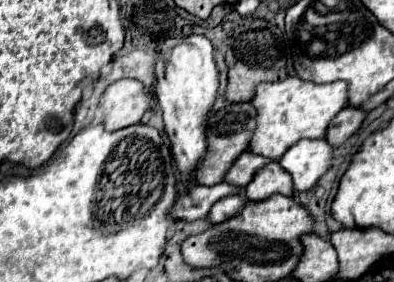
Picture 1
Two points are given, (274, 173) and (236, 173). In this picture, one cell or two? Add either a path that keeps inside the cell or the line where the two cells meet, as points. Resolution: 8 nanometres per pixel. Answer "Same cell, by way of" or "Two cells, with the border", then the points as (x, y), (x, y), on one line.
Two cells, with the border (245, 187), (254, 179), (256, 172), (259, 172), (259, 170), (262, 170), (262, 168), (265, 168), (268, 164), (271, 164), (272, 162), (279, 162)

